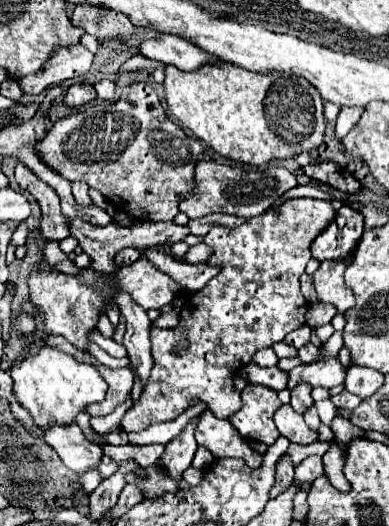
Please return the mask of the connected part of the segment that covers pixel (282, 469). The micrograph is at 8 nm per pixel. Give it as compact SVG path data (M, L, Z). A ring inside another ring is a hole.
M283 455L277 461L277 465L275 465L275 483L273 483L271 493L269 493L271 497L277 497L279 493L283 493L289 487L289 481L293 481L293 469L295 469L295 465L287 455Z

